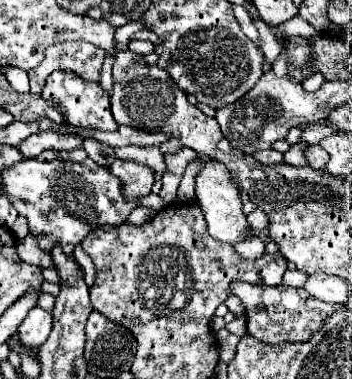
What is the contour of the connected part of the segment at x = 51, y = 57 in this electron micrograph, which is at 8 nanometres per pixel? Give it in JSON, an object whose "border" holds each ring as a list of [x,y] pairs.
{"border":[[[66,41],[60,45],[52,45],[48,47],[44,61],[28,71],[30,91],[40,93],[44,87],[44,79],[56,69],[74,71],[86,81],[98,81],[104,57],[106,51],[100,51],[100,47],[86,41]]]}

